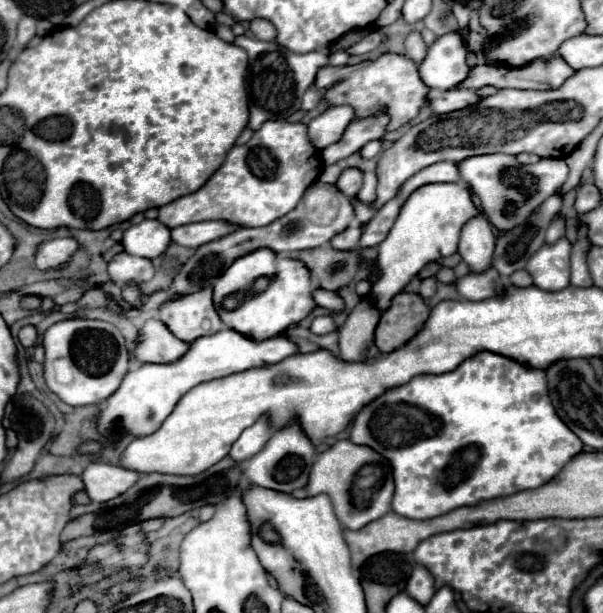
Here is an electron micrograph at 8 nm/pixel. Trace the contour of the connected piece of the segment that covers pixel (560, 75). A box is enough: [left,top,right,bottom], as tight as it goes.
[460,57,574,89]

